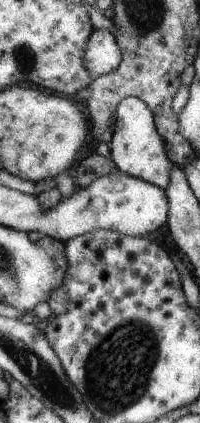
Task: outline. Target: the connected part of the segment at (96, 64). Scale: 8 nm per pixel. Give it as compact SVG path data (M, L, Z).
M94 29L85 51L86 67L96 76L113 72L122 61L116 36L105 29Z

